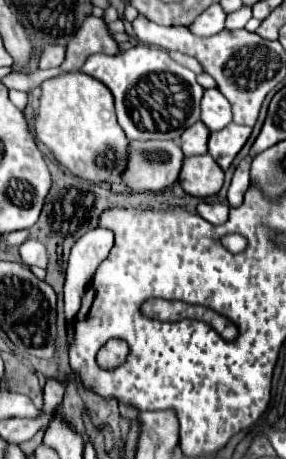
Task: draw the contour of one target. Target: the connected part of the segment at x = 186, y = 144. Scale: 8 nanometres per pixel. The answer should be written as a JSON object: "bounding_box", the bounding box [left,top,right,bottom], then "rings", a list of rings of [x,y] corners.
{"bounding_box":[180,122,210,156],"rings":[[[202,122],[192,124],[192,126],[182,134],[180,148],[182,148],[184,156],[206,154],[206,152],[208,152],[208,136],[210,136],[210,130],[208,130]]]}

